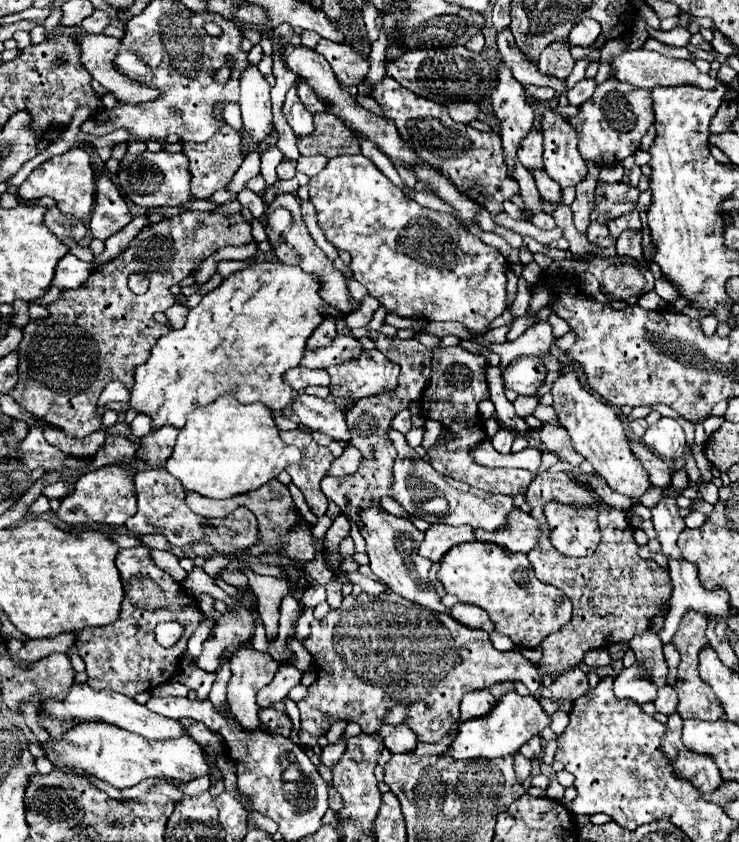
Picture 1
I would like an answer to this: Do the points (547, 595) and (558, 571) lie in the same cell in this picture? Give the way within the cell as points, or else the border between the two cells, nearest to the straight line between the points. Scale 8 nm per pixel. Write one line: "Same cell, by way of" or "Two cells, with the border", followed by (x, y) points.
Two cells, with the border (526, 555), (535, 575), (543, 583), (554, 585), (564, 594), (567, 594), (573, 604), (572, 619), (563, 628), (560, 628), (558, 632), (551, 635)

